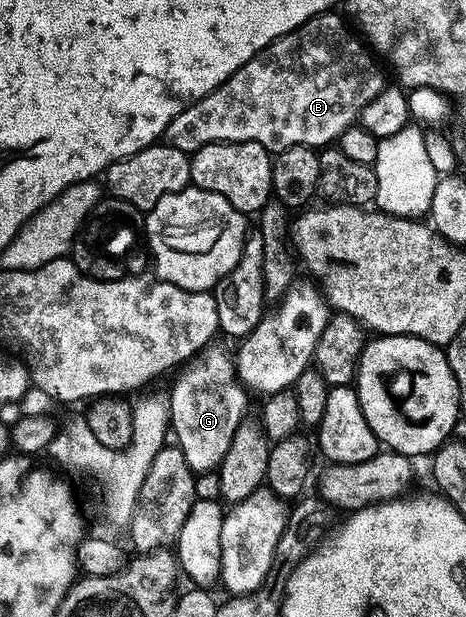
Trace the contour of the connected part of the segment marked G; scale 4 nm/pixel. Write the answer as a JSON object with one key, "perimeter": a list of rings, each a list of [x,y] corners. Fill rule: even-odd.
{"perimeter":[[[207,350],[201,358],[191,362],[185,368],[186,373],[175,383],[170,395],[168,394],[170,431],[173,438],[175,435],[177,447],[183,451],[184,457],[187,458],[187,463],[194,473],[213,472],[217,469],[224,461],[224,453],[228,453],[228,445],[232,445],[232,439],[236,437],[238,427],[247,418],[246,398],[248,398],[248,392],[236,378],[234,360],[229,354],[226,356],[224,352],[214,350]]]}

